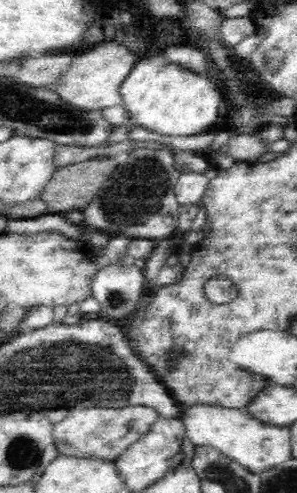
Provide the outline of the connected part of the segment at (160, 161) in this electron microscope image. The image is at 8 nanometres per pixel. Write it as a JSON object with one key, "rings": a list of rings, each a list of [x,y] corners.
{"rings":[[[136,149],[128,154],[125,162],[117,164],[117,170],[102,184],[90,203],[81,208],[84,214],[82,226],[104,230],[122,230],[134,237],[162,241],[172,237],[179,229],[181,205],[173,192],[179,172],[174,168],[170,151]]]}

